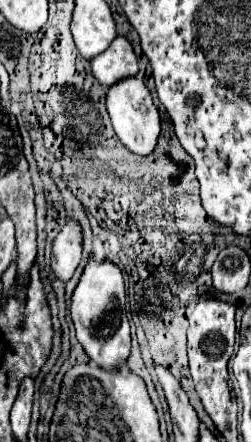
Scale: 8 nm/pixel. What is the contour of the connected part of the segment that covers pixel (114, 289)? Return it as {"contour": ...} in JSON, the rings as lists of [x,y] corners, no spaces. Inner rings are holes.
{"contour":[[[90,258],[74,290],[70,314],[76,338],[90,360],[104,370],[122,370],[130,356],[130,326],[126,318],[126,288],[122,272],[110,262],[94,262],[94,258]]]}

